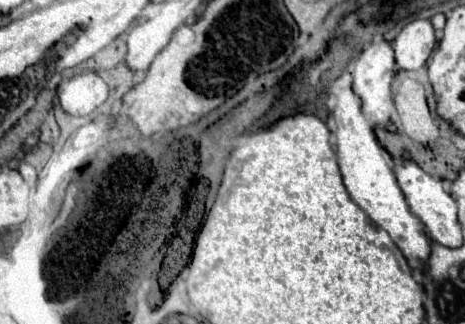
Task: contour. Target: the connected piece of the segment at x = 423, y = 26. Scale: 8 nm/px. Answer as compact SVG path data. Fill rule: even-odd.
M429 19L407 23L393 41L395 59L401 69L421 69L433 53L437 39Z

